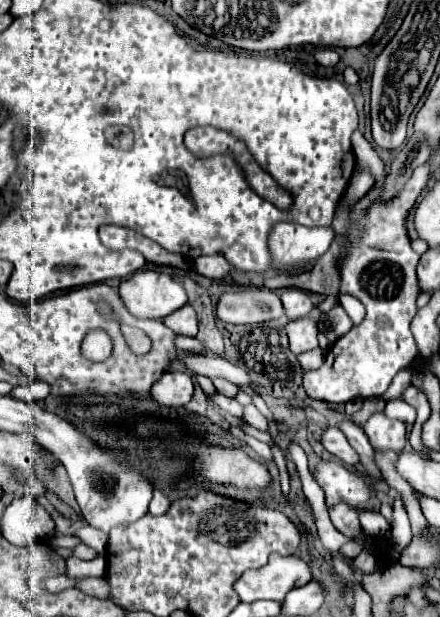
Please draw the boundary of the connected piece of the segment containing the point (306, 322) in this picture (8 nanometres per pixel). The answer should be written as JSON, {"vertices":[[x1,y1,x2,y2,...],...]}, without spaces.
{"vertices":[[306,316,302,320,294,320,286,324,286,334,290,340,290,350,294,354,302,354,308,350,314,350,318,346,318,328,316,322]]}

